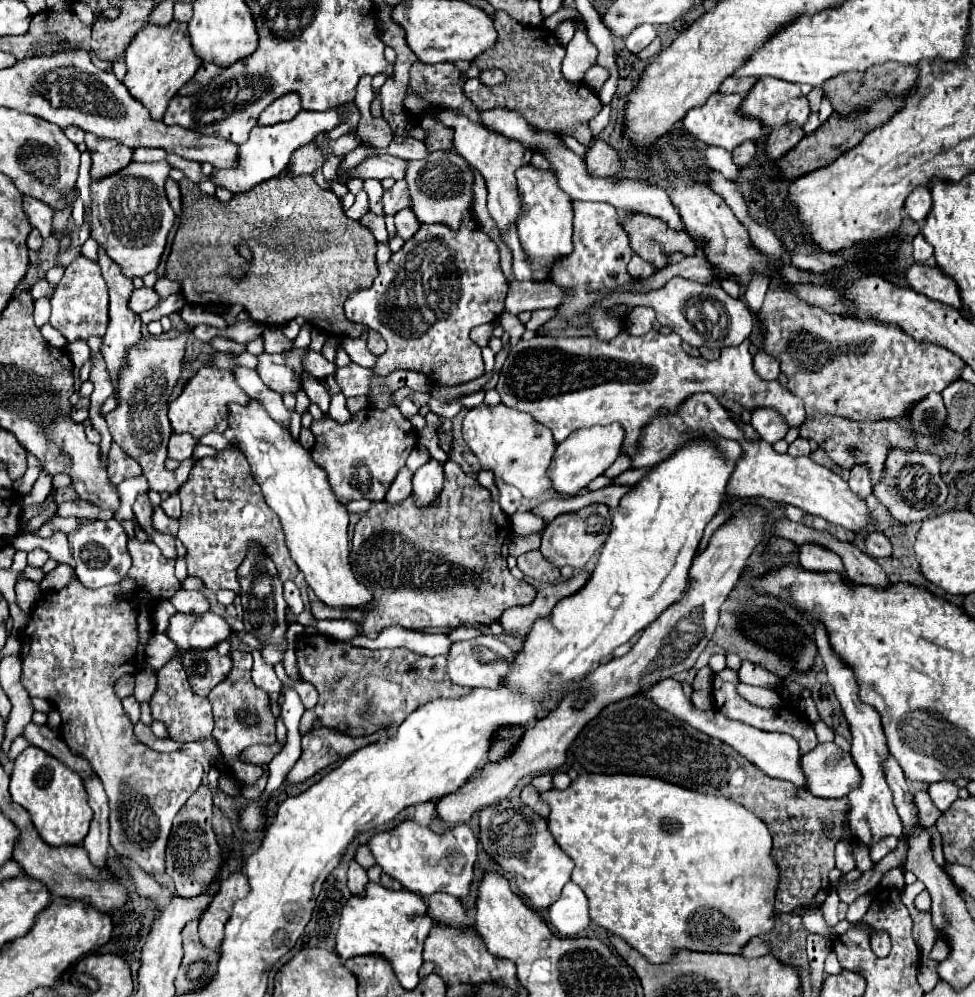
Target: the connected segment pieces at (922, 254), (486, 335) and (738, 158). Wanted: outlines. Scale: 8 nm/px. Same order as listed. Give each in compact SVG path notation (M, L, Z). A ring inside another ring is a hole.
M918 234L916 238L914 238L914 260L916 262L926 262L928 258L932 258L932 246L924 240L924 236L922 234Z
M482 324L482 326L478 326L478 328L474 328L472 330L472 334L470 334L470 338L478 344L478 346L488 346L488 340L494 336L494 328L496 328L496 324Z
M750 140L742 142L736 150L732 150L732 162L736 166L746 166L754 156L756 156L756 144Z

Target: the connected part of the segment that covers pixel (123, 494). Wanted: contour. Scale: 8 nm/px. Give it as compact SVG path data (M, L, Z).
M143 475L124 480L122 484L118 484L118 494L121 501L118 512L116 512L118 522L131 521L136 524L136 520L132 518L132 506L138 495L147 493L149 488L150 486Z

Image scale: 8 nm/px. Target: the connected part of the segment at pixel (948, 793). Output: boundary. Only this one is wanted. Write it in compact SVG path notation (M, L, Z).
M952 782L930 784L928 792L930 792L930 798L940 812L946 812L952 806L952 802L958 798L958 788Z

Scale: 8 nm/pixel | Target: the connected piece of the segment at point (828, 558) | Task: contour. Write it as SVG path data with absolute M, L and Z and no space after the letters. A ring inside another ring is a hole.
M800 546L800 566L810 572L836 572L848 580L840 558L828 550L820 550L820 546Z

